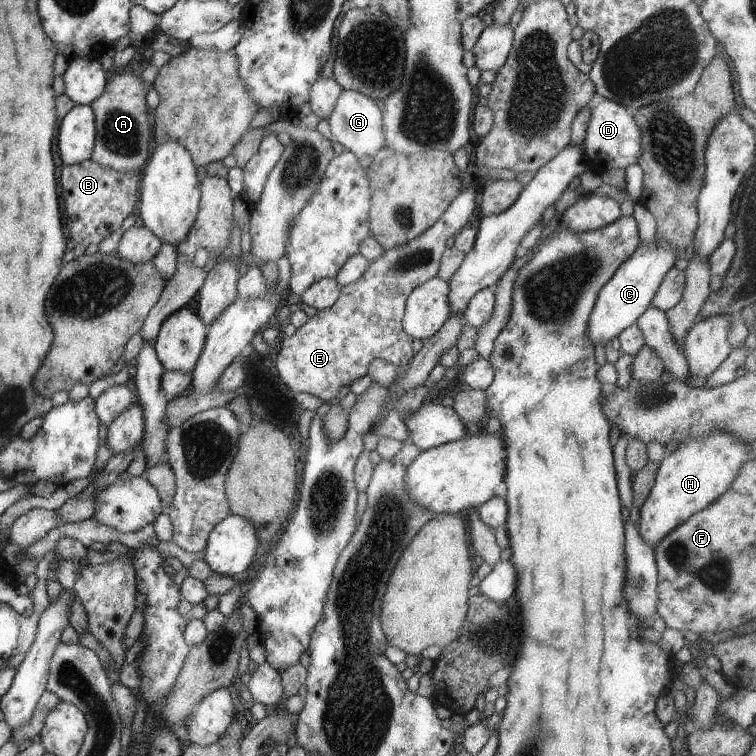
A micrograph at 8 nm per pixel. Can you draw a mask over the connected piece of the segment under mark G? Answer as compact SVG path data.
M348 90L339 93L333 110L326 118L332 139L339 142L347 151L354 152L357 157L372 156L385 146L381 119L380 108L375 105L372 98Z

